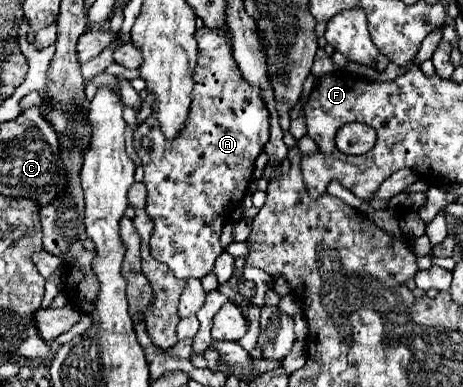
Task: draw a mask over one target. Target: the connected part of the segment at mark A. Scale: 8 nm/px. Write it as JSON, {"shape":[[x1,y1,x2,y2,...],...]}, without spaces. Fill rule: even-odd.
{"shape":[[227,26,219,28,201,28,197,30,199,42,199,60,193,74,193,102,187,126,181,136,175,140,163,138,159,130,159,122,149,116,135,132,133,148,141,158,141,166,145,170,145,186,147,186,147,214,151,216,155,230,151,236,151,256,169,266,169,270,177,278,203,278,213,270,215,258,223,252,219,244,221,228,231,218,231,214,241,206,247,196,249,182,253,178,255,160,263,152,269,140,269,110,259,94,259,86,243,82,243,74,233,58,233,50,227,38],[149,136,153,140,151,150,141,148,141,138]]}

